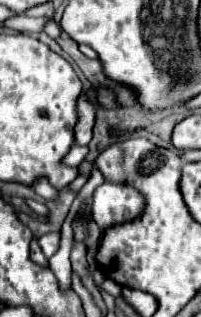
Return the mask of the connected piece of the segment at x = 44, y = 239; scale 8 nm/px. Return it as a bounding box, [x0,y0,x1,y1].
[38,232,60,257]

